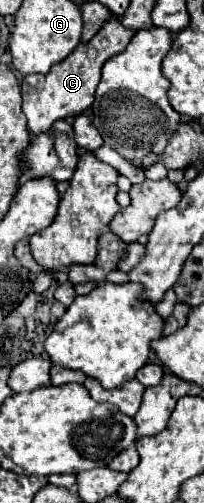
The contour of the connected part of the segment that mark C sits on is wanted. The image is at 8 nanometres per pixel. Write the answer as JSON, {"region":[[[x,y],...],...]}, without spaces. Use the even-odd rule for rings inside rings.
{"region":[[[114,17],[102,25],[102,29],[92,37],[92,41],[80,43],[78,49],[74,49],[74,53],[70,53],[70,57],[66,57],[66,61],[62,61],[60,65],[54,65],[50,69],[50,73],[26,75],[22,79],[20,87],[24,91],[22,93],[22,111],[28,119],[30,133],[32,135],[46,133],[46,129],[50,129],[50,125],[54,125],[54,121],[76,117],[78,113],[86,111],[94,101],[94,91],[100,83],[102,65],[116,53],[122,53],[126,49],[126,45],[130,43],[132,35],[134,35],[134,31],[122,27],[122,23]]]}

